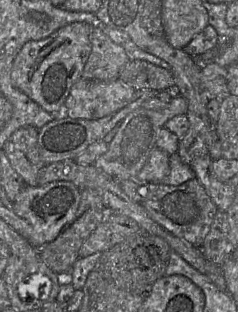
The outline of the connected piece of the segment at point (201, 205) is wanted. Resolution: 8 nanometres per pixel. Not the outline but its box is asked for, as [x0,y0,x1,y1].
[131,178,218,248]

